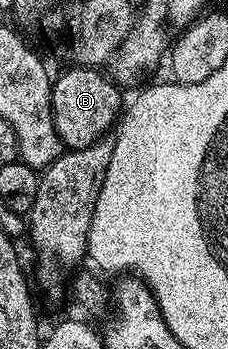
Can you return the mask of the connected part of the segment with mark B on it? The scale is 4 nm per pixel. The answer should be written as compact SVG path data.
M73 65L70 68L70 71L65 71L52 80L51 105L58 137L68 150L74 151L106 138L122 114L123 102L121 103L121 95L117 92L118 84L108 74L95 67Z

